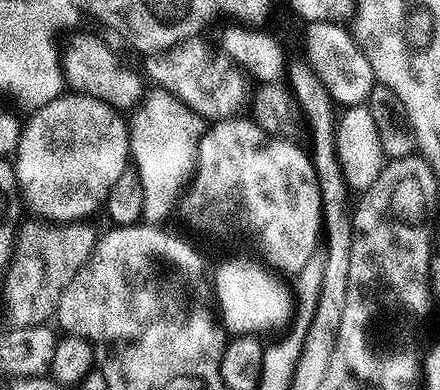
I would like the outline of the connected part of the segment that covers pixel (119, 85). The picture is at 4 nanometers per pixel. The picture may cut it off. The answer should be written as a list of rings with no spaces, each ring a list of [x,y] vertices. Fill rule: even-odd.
[[[94,35],[82,37],[71,43],[63,56],[65,86],[71,92],[99,99],[119,113],[133,112],[144,99],[144,79],[137,70],[133,71],[122,59],[114,56],[114,51],[106,43],[101,43]]]

